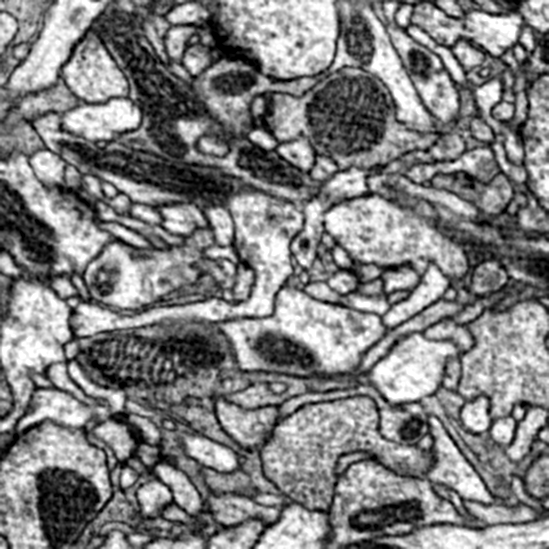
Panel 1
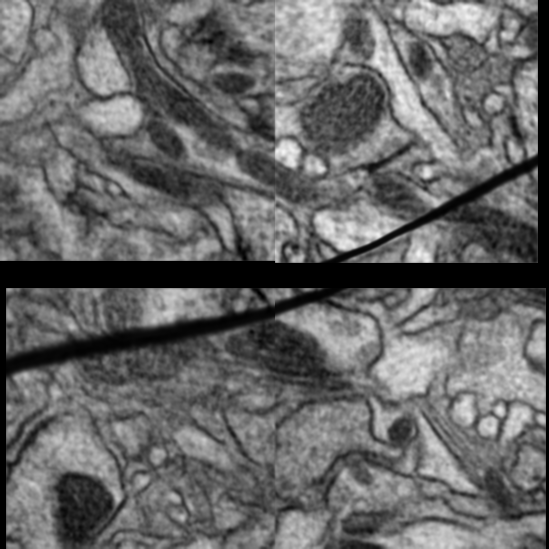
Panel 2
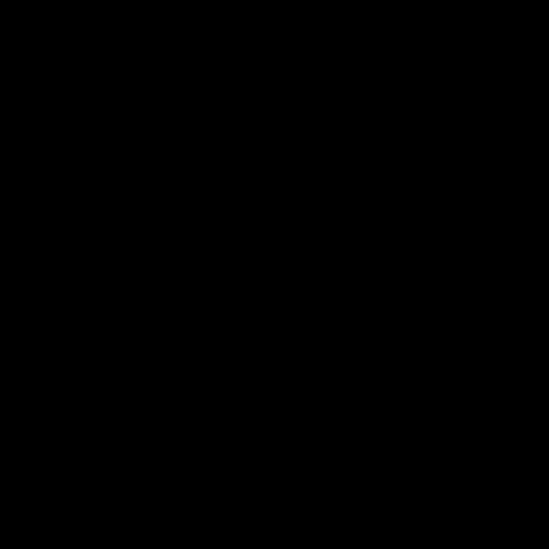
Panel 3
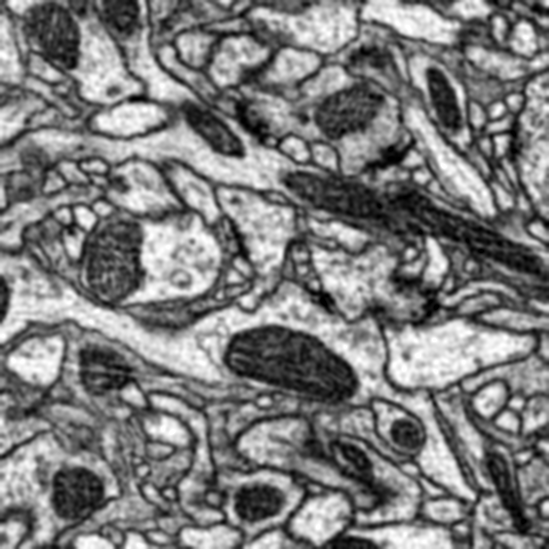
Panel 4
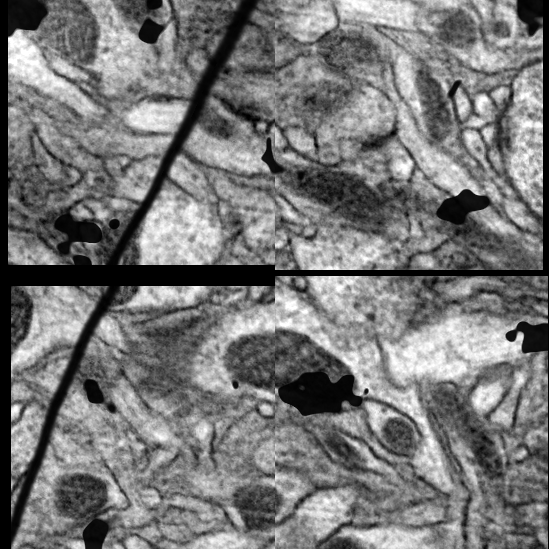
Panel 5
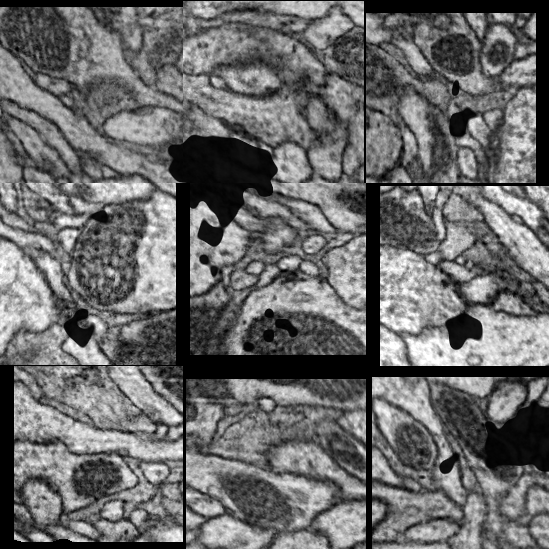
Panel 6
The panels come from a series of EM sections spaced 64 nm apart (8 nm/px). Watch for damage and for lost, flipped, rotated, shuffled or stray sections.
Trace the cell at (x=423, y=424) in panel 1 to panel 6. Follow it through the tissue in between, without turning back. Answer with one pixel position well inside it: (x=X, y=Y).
(x=413, y=443)

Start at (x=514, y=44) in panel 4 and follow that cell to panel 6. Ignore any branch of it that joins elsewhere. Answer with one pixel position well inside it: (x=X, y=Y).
(x=498, y=52)

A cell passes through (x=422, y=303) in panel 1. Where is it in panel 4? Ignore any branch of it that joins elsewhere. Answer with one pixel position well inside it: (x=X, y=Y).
(x=439, y=265)

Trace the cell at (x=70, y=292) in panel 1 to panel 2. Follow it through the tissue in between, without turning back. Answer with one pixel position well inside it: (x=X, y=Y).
(x=49, y=317)

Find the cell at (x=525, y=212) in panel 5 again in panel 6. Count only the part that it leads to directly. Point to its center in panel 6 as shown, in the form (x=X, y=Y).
(x=533, y=217)

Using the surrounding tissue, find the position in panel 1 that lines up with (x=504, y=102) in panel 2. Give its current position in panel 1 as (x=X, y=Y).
(x=513, y=111)

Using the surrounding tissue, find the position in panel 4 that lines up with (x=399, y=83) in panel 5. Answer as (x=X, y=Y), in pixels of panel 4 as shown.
(x=416, y=92)

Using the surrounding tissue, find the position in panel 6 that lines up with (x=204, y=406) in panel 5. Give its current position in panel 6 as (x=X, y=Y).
(x=209, y=407)

